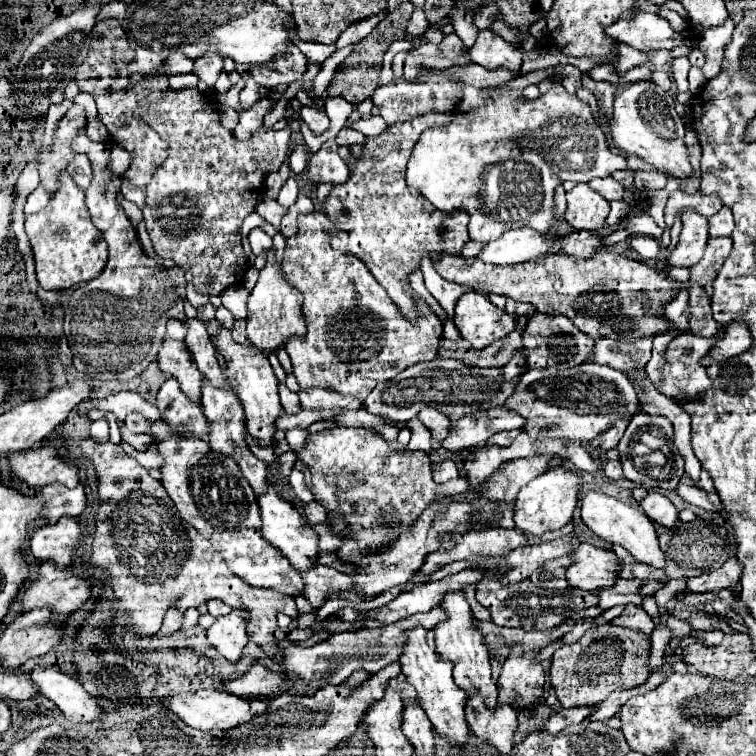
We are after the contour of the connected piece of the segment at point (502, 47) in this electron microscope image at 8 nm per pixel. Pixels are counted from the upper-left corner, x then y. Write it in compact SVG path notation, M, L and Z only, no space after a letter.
M479 30L479 36L475 40L475 46L469 50L469 56L475 64L481 64L485 68L505 66L517 72L521 68L523 48L503 40L491 30Z

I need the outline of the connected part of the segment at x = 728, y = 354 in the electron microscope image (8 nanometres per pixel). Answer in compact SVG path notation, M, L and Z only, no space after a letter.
M733 322L733 324L725 326L725 336L713 346L709 356L705 356L705 360L701 360L701 362L707 366L713 362L723 362L737 354L743 354L751 346L753 346L753 336L749 332L749 326L741 324L741 322Z

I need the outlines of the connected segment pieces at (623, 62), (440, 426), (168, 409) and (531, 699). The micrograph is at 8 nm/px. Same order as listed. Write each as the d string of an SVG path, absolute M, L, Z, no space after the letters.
M617 44L617 54L615 54L615 60L613 60L615 72L625 74L627 70L641 66L643 62L647 62L647 56L643 52L639 52L631 46L625 46L625 44Z
M425 408L425 410L421 410L421 412L417 414L417 418L419 418L419 420L421 420L421 422L431 430L431 432L435 432L433 448L441 448L439 442L441 442L443 436L447 434L445 430L447 430L447 426L449 426L445 414L439 412L439 410L435 410L435 408Z
M169 376L163 382L157 394L157 408L161 410L163 420L169 422L177 434L187 434L187 436L197 436L197 438L207 436L209 428L207 428L207 420L205 420L205 414L201 412L199 402L189 400L181 392L173 376Z
M521 644L511 648L509 658L503 664L499 676L499 702L501 704L519 704L521 708L531 708L543 694L541 686L545 682L545 670L537 662L537 654L533 650L521 652Z

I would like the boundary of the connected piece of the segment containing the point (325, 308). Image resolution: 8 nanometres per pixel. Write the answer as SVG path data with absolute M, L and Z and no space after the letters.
M315 210L307 216L299 216L297 236L287 238L287 248L283 256L285 280L303 294L303 318L307 324L305 336L291 336L285 342L285 350L293 362L293 374L301 388L313 386L333 386L343 396L353 396L365 400L371 390L393 376L397 376L407 366L417 362L429 362L437 356L437 344L443 334L443 324L431 310L431 306L409 286L413 300L417 300L417 320L405 320L401 310L391 302L383 286L373 278L367 266L349 254L331 248L331 238L337 236L335 224L325 216L325 212Z

